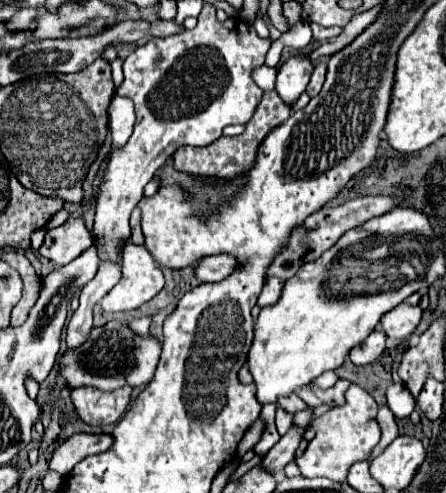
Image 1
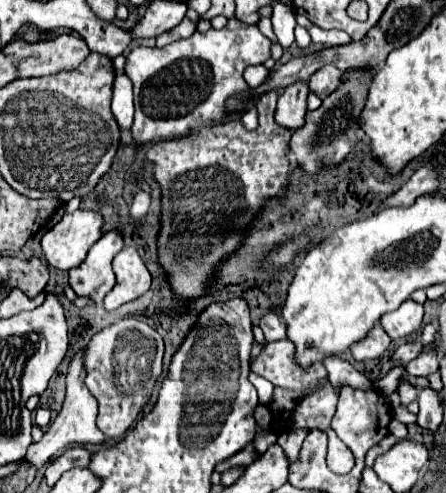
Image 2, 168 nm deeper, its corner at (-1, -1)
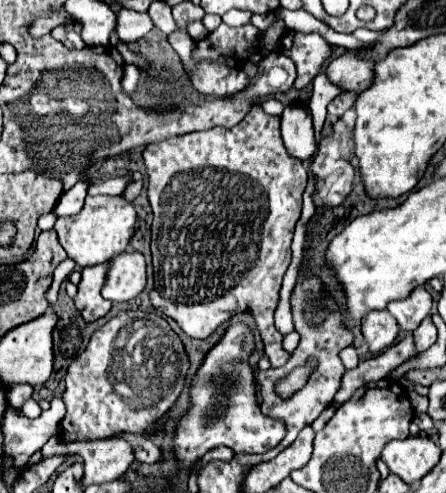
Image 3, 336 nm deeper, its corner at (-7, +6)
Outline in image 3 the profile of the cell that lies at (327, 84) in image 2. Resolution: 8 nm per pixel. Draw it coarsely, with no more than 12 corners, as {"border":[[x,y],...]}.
{"border":[[356,52],[330,62],[326,74],[348,92],[374,82],[374,60]]}

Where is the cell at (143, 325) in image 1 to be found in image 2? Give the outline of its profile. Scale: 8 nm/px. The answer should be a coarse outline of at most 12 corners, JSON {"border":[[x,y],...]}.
{"border":[[138,319],[96,333],[84,359],[97,426],[120,439],[162,373]]}

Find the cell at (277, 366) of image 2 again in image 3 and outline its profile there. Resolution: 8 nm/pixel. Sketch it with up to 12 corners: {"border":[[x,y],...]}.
{"border":[[280,118],[144,148],[150,304],[272,314],[308,182]]}

